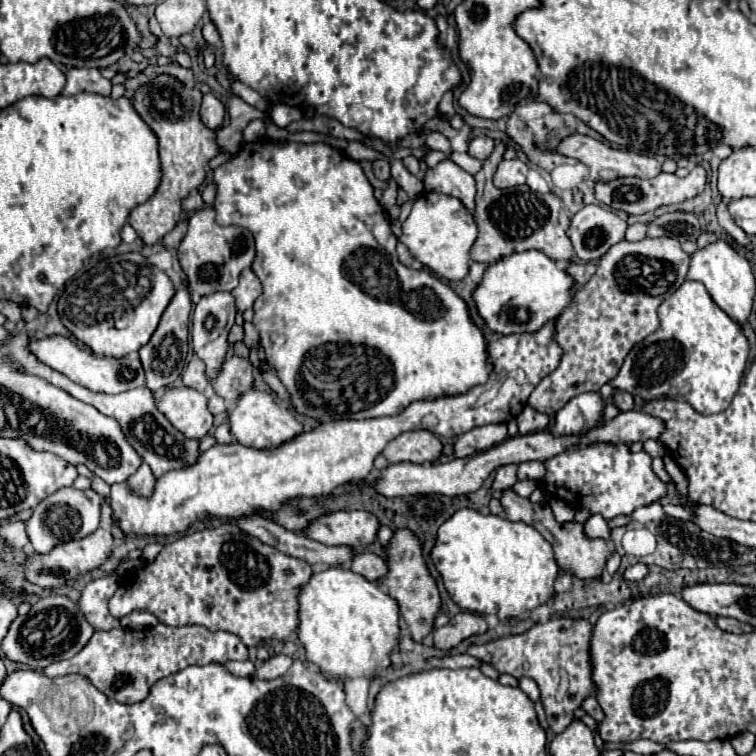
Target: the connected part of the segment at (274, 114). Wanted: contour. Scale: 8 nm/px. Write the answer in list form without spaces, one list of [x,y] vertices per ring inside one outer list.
[[[276,104],[271,106],[269,114],[272,118],[272,121],[279,127],[287,127],[291,120],[300,119],[303,117],[303,114],[298,107],[291,107],[285,104]]]

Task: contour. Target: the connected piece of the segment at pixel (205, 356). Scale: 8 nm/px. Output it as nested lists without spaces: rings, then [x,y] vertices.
[[[211,293],[209,297],[201,297],[193,309],[193,319],[191,319],[193,349],[205,361],[207,375],[211,379],[213,379],[213,373],[217,373],[217,369],[221,369],[221,361],[225,361],[227,333],[235,323],[235,315],[237,315],[237,309],[235,309],[235,301],[233,301],[231,293]]]

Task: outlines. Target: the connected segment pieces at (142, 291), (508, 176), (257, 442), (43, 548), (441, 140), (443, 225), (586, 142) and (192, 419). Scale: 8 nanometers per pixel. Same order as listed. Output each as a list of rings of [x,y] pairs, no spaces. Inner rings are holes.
[[[123,253],[101,259],[67,283],[59,295],[57,311],[61,323],[95,355],[125,357],[149,341],[173,293],[175,287],[161,269],[149,265],[139,253]]]
[[[511,159],[511,161],[501,161],[497,167],[497,173],[493,177],[495,187],[499,189],[507,189],[507,187],[515,187],[515,185],[523,185],[525,177],[527,177],[527,165],[519,159]]]
[[[249,389],[237,399],[235,409],[229,411],[229,427],[239,443],[255,449],[277,447],[281,445],[281,441],[287,441],[289,437],[295,437],[297,433],[303,431],[301,423],[293,417],[293,411],[289,407],[281,405],[271,393],[257,391],[257,389]]]
[[[65,487],[49,495],[35,507],[31,519],[27,521],[27,535],[37,553],[49,553],[59,543],[91,535],[99,527],[99,511],[101,497],[95,491],[79,491],[75,487]]]
[[[429,133],[425,143],[427,143],[427,147],[429,147],[429,149],[441,149],[447,157],[453,153],[453,147],[451,147],[449,139],[447,139],[445,135],[441,135],[441,133]]]
[[[423,193],[415,199],[409,217],[403,221],[403,233],[399,241],[435,275],[449,281],[459,281],[469,271],[469,249],[475,237],[477,227],[473,215],[457,197],[443,193]]]
[[[573,133],[571,137],[565,137],[563,141],[559,141],[557,149],[559,149],[561,155],[577,159],[579,163],[587,165],[591,181],[609,183],[613,179],[629,177],[629,175],[639,177],[639,179],[651,179],[657,173],[661,173],[661,163],[657,163],[657,159],[641,155],[641,153],[635,153],[635,151],[629,151],[629,149],[613,149],[613,147],[609,147],[609,145],[605,145],[605,143],[601,143],[601,141],[593,139],[593,137],[581,135],[581,133]]]
[[[171,387],[155,397],[157,409],[185,437],[203,439],[213,425],[213,415],[207,409],[207,397],[191,387]]]

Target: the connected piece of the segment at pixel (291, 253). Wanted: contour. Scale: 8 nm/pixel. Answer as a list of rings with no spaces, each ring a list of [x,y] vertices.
[[[251,141],[243,143],[241,151],[229,159],[227,163],[219,165],[213,171],[213,183],[217,187],[213,209],[217,213],[219,225],[239,225],[253,233],[255,239],[255,259],[251,269],[259,277],[263,285],[263,293],[257,297],[253,305],[253,325],[259,333],[259,343],[265,351],[265,359],[271,367],[275,367],[277,377],[285,385],[291,407],[307,417],[313,417],[321,423],[339,421],[339,419],[371,419],[371,417],[385,417],[399,413],[405,409],[405,405],[425,399],[425,397],[441,397],[441,393],[467,393],[475,385],[483,385],[489,377],[489,363],[485,361],[485,339],[483,333],[473,325],[473,321],[467,315],[465,301],[445,283],[441,283],[437,277],[433,277],[429,271],[415,271],[397,261],[395,245],[397,237],[391,231],[389,219],[385,215],[385,209],[379,205],[379,201],[373,195],[373,185],[369,183],[367,175],[363,173],[361,165],[353,159],[349,159],[343,151],[333,149],[325,143],[295,143],[295,141]]]

